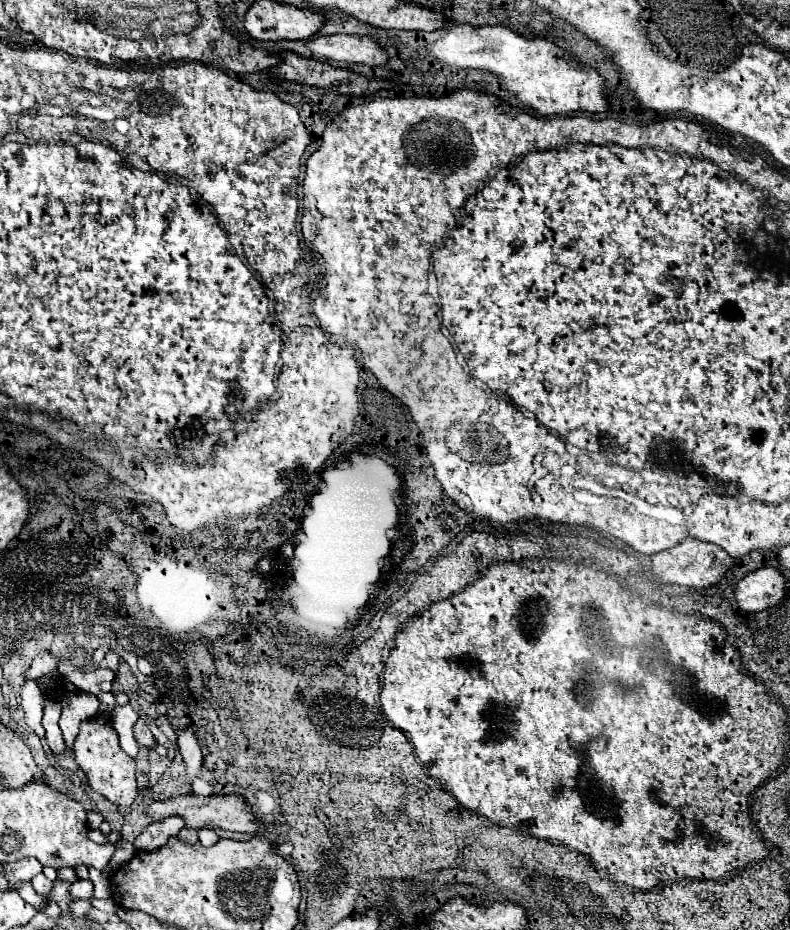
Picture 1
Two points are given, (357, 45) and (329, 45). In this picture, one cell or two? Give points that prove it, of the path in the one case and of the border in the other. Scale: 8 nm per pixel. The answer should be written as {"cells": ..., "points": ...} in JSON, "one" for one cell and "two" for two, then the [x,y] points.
{"cells":"one","points":[[341,41]]}

